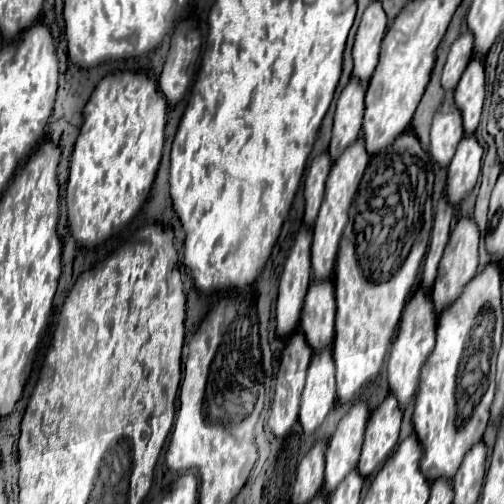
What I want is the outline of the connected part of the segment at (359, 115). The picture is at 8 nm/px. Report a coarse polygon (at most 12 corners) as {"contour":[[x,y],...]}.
{"contour":[[351,77],[337,99],[329,157],[359,137],[365,85]]}

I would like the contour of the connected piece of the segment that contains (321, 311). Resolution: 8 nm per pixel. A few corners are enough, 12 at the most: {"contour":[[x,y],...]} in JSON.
{"contour":[[311,281],[299,327],[311,349],[333,343],[333,283]]}

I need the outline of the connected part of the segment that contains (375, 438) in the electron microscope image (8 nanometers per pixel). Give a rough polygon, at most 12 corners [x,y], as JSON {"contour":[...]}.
{"contour":[[395,395],[371,413],[359,459],[363,477],[393,453],[403,411]]}

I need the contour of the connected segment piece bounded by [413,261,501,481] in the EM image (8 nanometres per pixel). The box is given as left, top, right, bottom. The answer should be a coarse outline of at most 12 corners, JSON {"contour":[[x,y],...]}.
{"contour":[[497,261],[439,315],[421,369],[413,427],[429,481],[453,479],[481,441],[487,373],[455,397],[475,317],[501,309]]}

